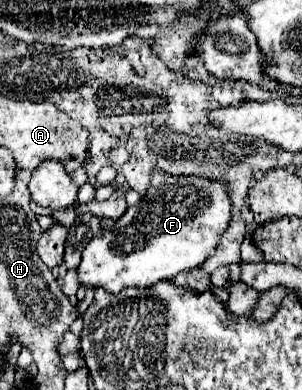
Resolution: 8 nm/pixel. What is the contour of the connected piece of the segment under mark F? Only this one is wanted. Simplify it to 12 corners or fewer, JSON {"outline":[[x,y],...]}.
{"outline":[[152,173],[82,251],[120,293],[198,269],[230,223],[224,181]]}

